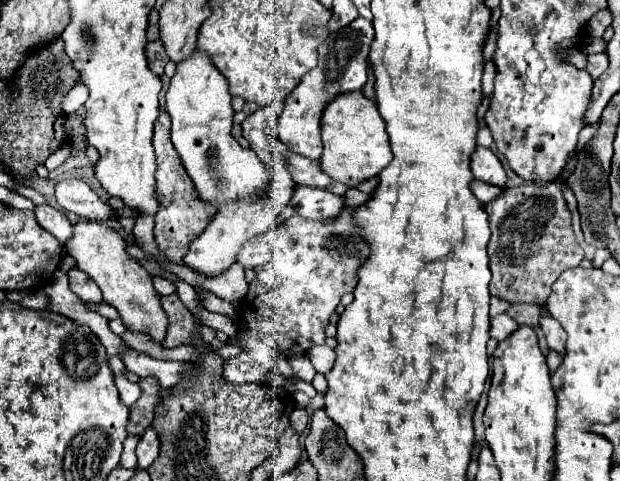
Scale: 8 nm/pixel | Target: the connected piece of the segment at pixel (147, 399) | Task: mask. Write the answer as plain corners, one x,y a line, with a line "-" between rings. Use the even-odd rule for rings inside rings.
153,376
143,378
139,382
143,394
141,398
131,406
131,414
129,414
129,424
127,424
127,432
129,434
143,434
155,418
155,406
161,398
161,384
159,380
153,380

